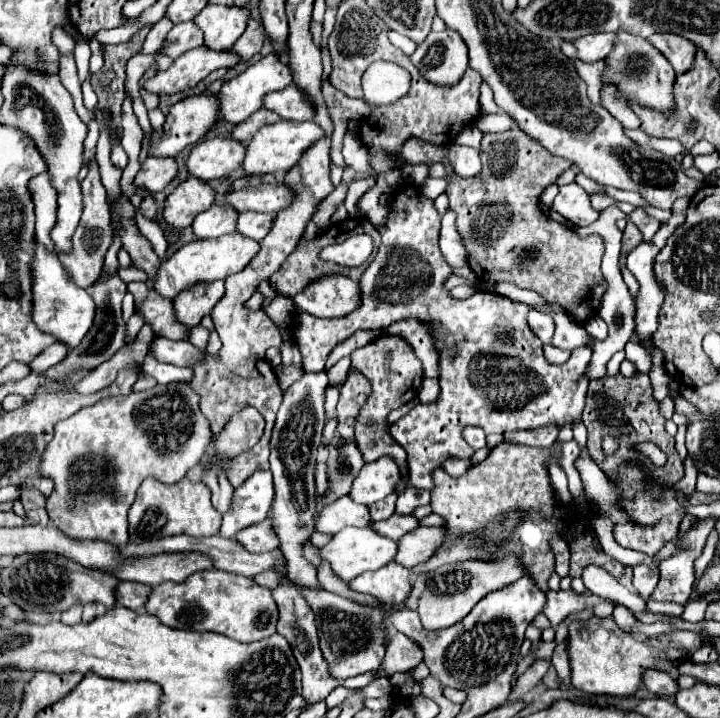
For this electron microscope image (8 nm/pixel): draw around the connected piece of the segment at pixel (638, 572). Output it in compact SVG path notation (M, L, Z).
M635 566L633 568L633 586L637 588L637 592L641 594L641 598L649 598L651 592L655 590L657 582L659 582L659 570L657 566Z

